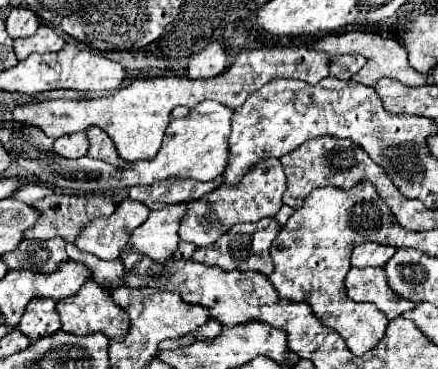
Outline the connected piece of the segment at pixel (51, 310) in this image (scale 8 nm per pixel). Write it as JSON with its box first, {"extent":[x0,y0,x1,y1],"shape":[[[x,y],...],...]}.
{"extent":[20,298,60,342],"shape":[[[36,298],[28,304],[20,324],[20,332],[36,342],[42,336],[50,336],[60,330],[60,318],[56,312],[56,302],[50,298]]]}

